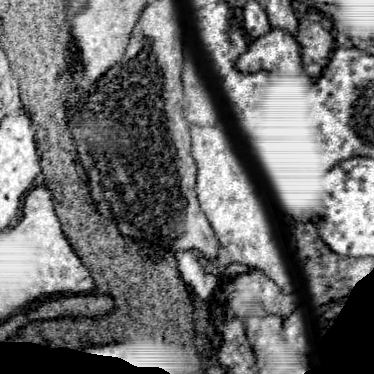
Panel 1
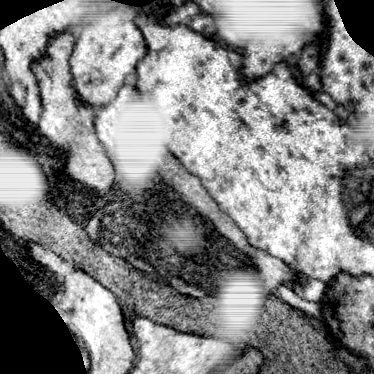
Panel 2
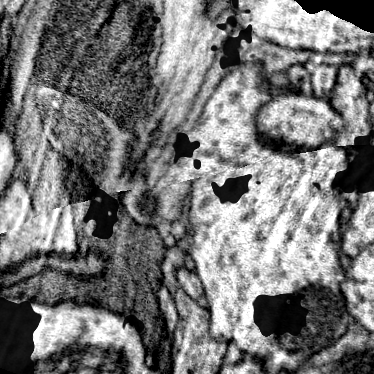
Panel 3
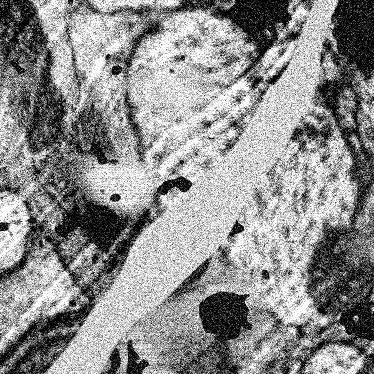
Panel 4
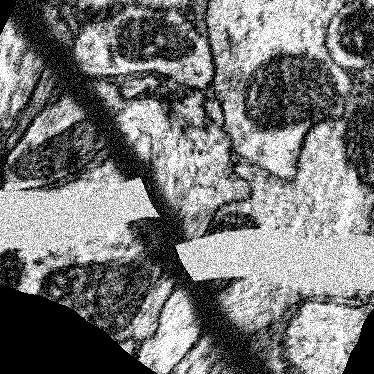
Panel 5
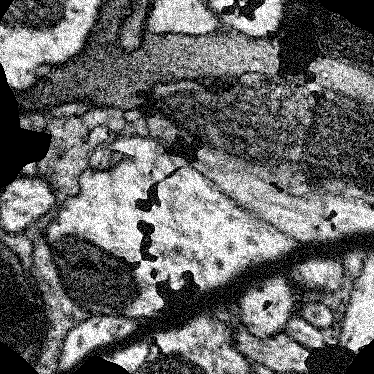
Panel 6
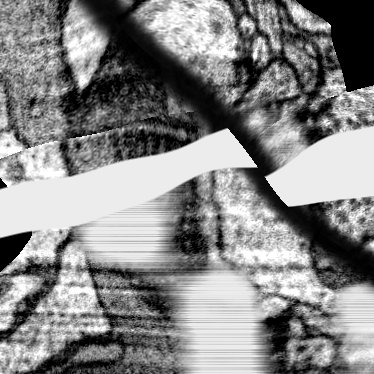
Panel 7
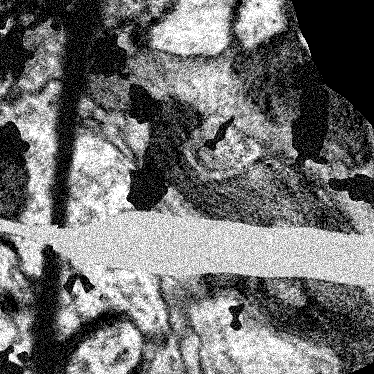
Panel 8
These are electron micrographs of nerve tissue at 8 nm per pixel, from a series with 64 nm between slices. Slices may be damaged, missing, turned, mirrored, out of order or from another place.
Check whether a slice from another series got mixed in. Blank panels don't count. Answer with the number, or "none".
5

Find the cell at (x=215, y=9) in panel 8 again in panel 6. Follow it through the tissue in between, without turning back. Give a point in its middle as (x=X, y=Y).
(x=179, y=3)

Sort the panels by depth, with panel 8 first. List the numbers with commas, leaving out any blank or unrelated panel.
8, 3, 6, 4, 2, 1, 7

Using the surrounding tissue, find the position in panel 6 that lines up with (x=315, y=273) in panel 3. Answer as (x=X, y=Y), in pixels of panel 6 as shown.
(x=143, y=295)

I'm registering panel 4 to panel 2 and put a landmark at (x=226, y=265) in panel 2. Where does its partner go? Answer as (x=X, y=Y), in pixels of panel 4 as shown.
(x=132, y=229)

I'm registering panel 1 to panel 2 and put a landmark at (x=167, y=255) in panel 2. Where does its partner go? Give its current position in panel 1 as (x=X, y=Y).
(x=109, y=162)

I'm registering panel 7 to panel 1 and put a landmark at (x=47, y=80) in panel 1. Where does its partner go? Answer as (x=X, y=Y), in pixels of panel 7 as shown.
(x=36, y=99)

